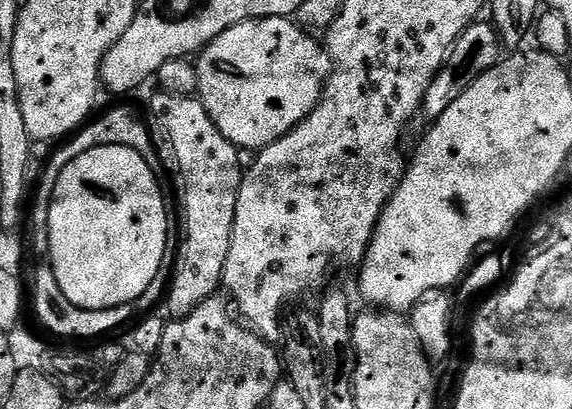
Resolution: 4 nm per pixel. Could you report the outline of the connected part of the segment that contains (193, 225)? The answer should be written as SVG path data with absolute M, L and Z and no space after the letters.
M162 90L156 91L151 100L151 112L159 119L161 127L171 139L171 152L179 163L181 184L181 215L183 217L183 237L175 260L175 277L171 280L171 289L167 292L167 308L172 317L188 316L201 302L220 291L225 270L225 258L229 258L229 242L233 238L233 222L237 214L239 187L243 181L245 169L239 164L239 149L217 130L213 118L205 110L203 101L195 96L174 96Z

